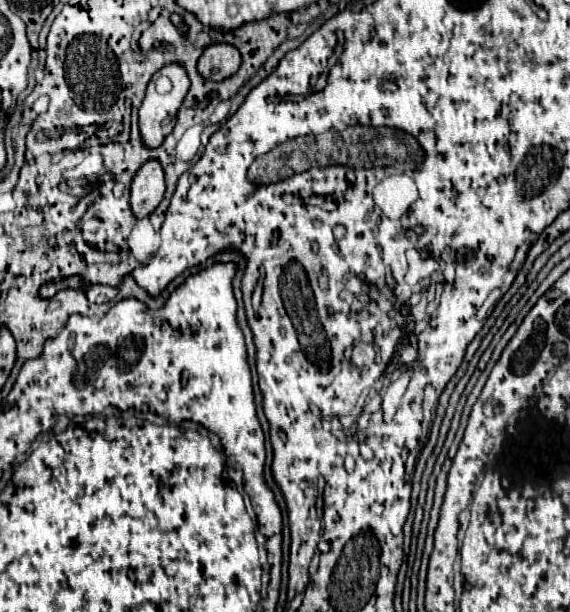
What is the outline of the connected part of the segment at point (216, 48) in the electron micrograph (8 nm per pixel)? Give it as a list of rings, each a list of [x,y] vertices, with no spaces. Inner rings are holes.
[[[211,44],[203,50],[197,70],[205,80],[221,82],[239,70],[241,54],[231,44]]]

